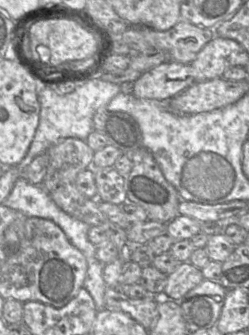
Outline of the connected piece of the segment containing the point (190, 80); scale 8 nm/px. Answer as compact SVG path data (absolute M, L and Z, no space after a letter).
M169 61L144 73L133 82L131 93L141 99L170 100L195 83L189 64Z

